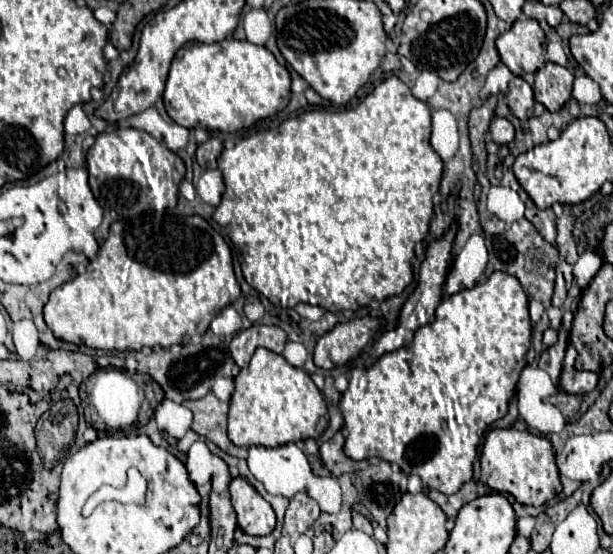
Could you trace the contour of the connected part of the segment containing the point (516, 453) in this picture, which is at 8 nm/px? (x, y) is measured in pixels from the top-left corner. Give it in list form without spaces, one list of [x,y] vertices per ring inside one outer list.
[[[493,428],[487,434],[481,452],[481,480],[497,492],[511,494],[519,504],[525,506],[541,506],[561,494],[559,470],[551,440],[527,430]]]

